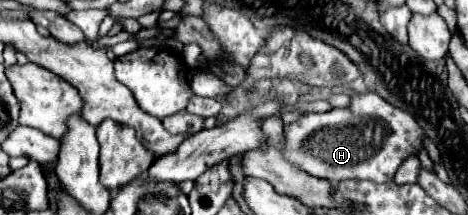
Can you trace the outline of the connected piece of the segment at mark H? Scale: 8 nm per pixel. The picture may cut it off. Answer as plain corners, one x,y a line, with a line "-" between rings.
377,94
353,96
349,108
309,114
283,126
283,158
307,174
331,182
341,180
391,180
403,158
421,146
423,130
407,112
393,108

